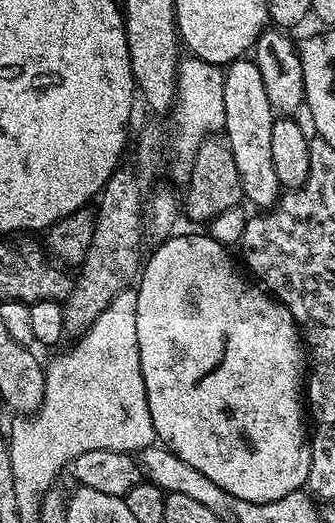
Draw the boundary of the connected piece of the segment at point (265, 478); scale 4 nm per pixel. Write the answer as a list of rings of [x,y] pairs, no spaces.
[[[179,232],[158,243],[152,250],[155,251],[152,252],[151,259],[148,262],[146,259],[142,263],[141,273],[137,278],[137,344],[141,360],[141,376],[145,384],[145,396],[156,439],[168,450],[181,456],[185,464],[197,468],[197,472],[209,476],[213,484],[218,484],[221,488],[225,488],[225,492],[241,500],[250,502],[281,500],[281,496],[289,496],[289,492],[304,489],[309,476],[311,444],[309,426],[305,421],[305,402],[301,397],[305,390],[305,342],[295,317],[289,312],[289,308],[285,308],[283,303],[272,297],[266,289],[260,288],[254,281],[246,282],[239,275],[240,267],[237,262],[235,267],[234,260],[227,255],[230,254],[228,247],[213,240],[210,233],[182,234]]]

